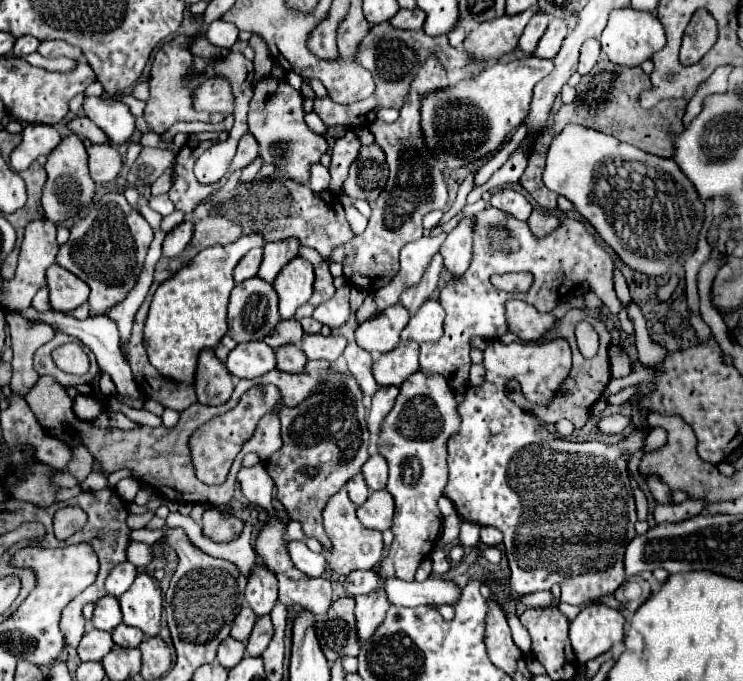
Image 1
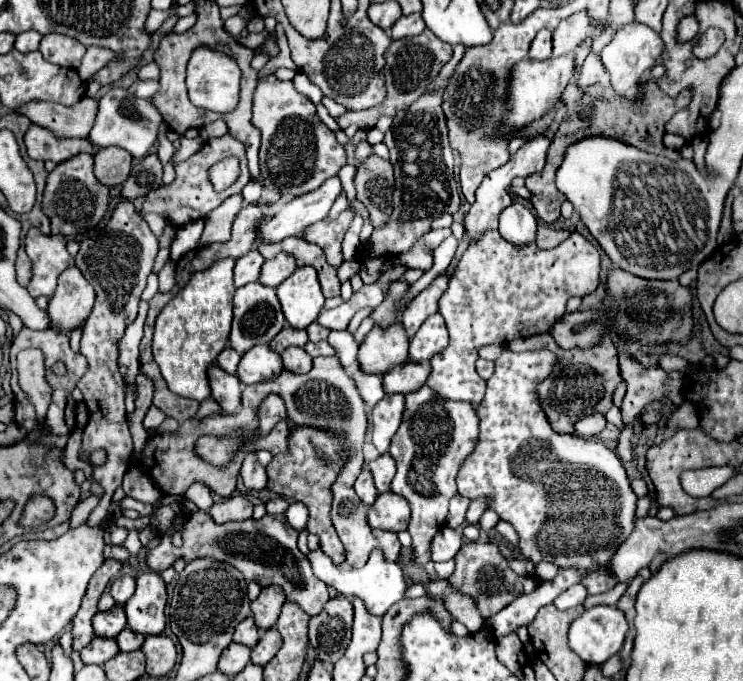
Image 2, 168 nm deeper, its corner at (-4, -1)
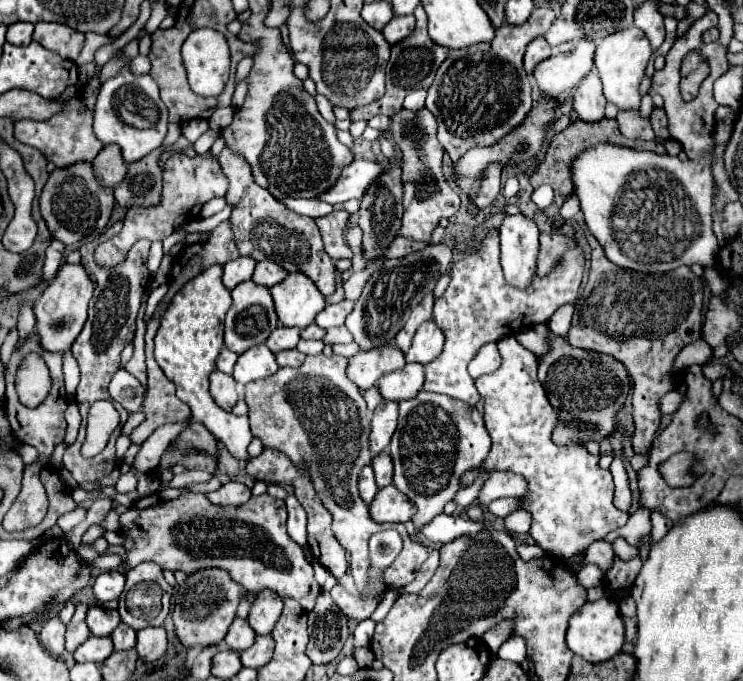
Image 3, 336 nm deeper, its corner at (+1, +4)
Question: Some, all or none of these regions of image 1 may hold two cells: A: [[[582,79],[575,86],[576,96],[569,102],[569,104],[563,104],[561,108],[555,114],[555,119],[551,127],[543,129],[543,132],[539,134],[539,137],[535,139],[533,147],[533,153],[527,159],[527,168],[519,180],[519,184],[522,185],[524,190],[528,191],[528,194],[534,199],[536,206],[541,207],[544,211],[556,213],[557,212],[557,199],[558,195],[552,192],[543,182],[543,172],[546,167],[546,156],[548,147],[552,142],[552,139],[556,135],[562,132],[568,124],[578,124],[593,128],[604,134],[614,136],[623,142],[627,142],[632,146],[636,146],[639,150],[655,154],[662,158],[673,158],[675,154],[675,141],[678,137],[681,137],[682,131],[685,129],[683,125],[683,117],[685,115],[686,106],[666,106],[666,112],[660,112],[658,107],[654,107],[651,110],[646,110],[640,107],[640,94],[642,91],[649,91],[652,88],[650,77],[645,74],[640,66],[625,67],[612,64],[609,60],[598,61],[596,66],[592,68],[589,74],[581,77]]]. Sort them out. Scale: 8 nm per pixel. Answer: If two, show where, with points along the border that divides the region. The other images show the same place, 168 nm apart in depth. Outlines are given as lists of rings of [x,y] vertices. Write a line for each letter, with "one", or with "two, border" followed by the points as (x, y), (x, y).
A: one

